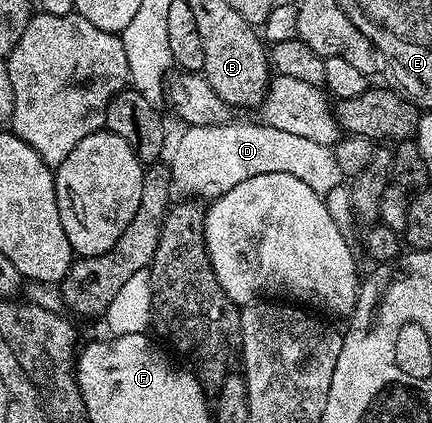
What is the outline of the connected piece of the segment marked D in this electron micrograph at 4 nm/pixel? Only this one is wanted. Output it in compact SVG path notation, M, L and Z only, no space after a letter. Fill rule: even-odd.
M226 122L215 126L189 126L177 140L173 148L173 161L168 161L167 167L173 187L178 193L182 192L185 198L201 198L206 196L206 201L212 202L223 195L227 190L239 186L239 182L247 182L247 178L255 178L259 174L291 174L299 178L299 182L307 182L311 190L322 196L335 190L335 186L343 183L339 170L339 162L335 162L335 154L328 144L311 142L311 138L299 138L299 134L287 134L283 130L267 128L260 122L254 124L233 124Z

